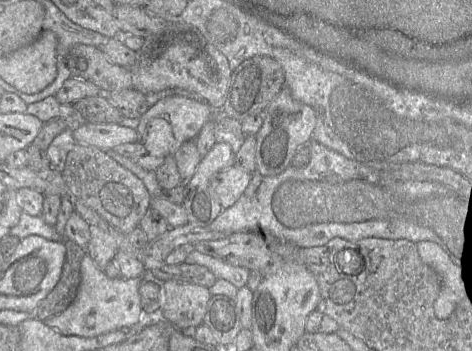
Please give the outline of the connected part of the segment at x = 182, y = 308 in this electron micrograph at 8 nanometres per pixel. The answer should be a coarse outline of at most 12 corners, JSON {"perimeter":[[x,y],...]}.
{"perimeter":[[162,283],[160,317],[185,332],[201,324],[209,288]]}

